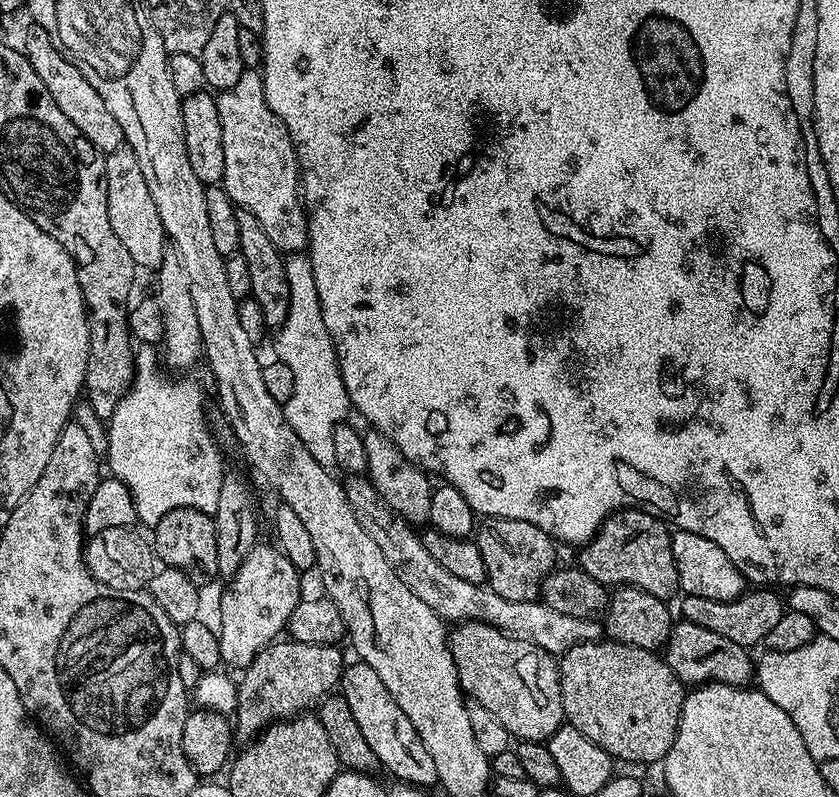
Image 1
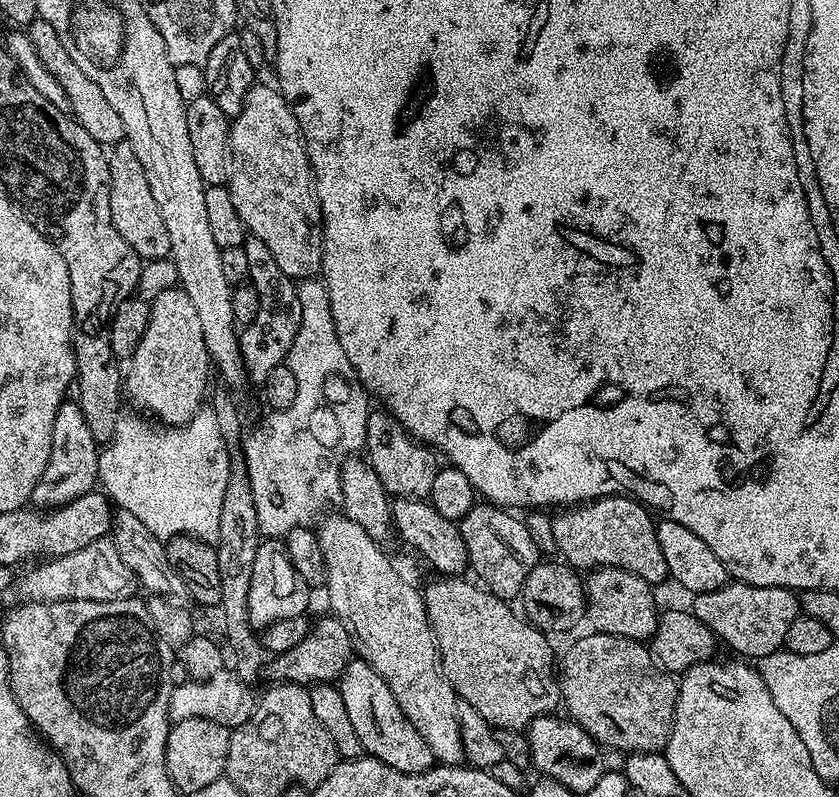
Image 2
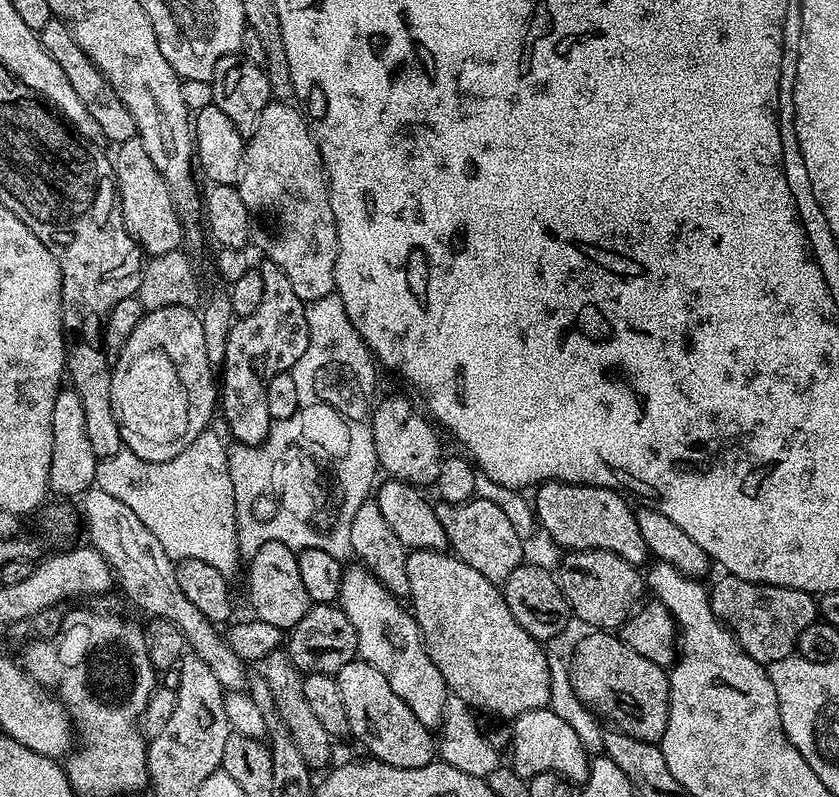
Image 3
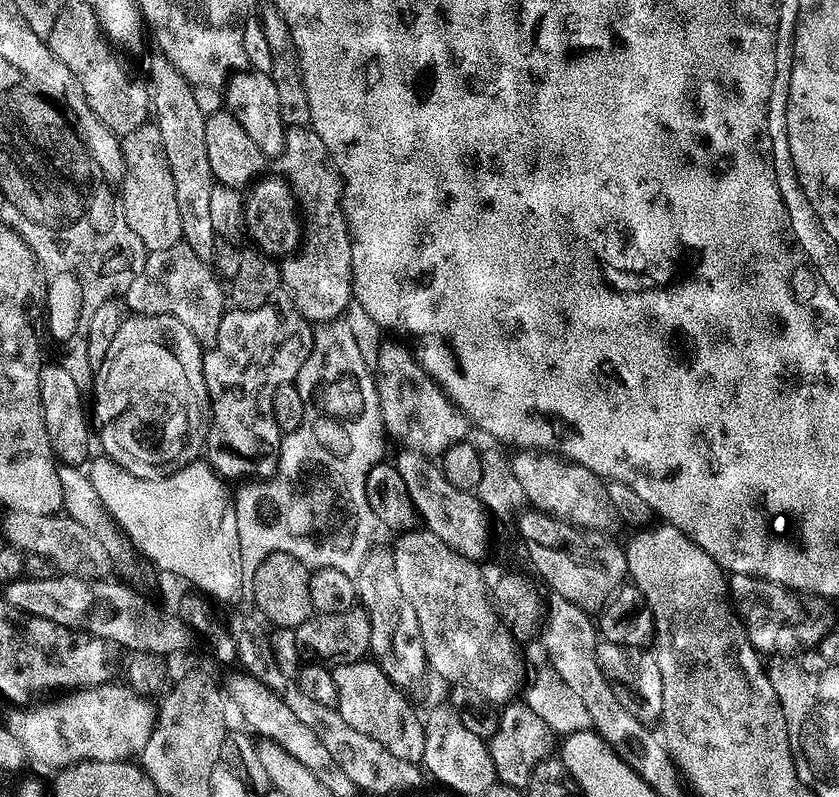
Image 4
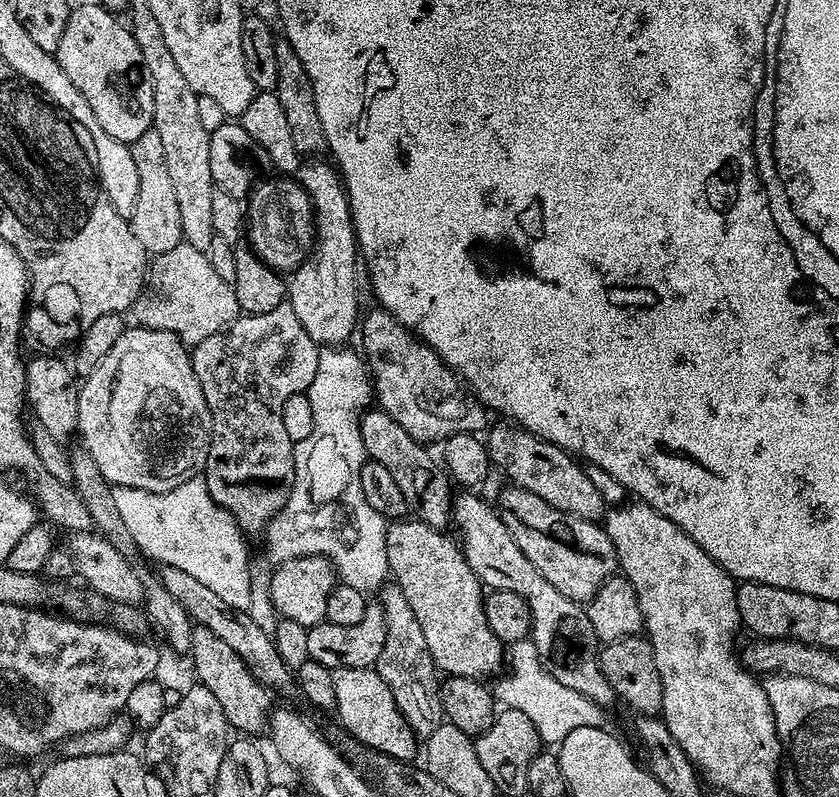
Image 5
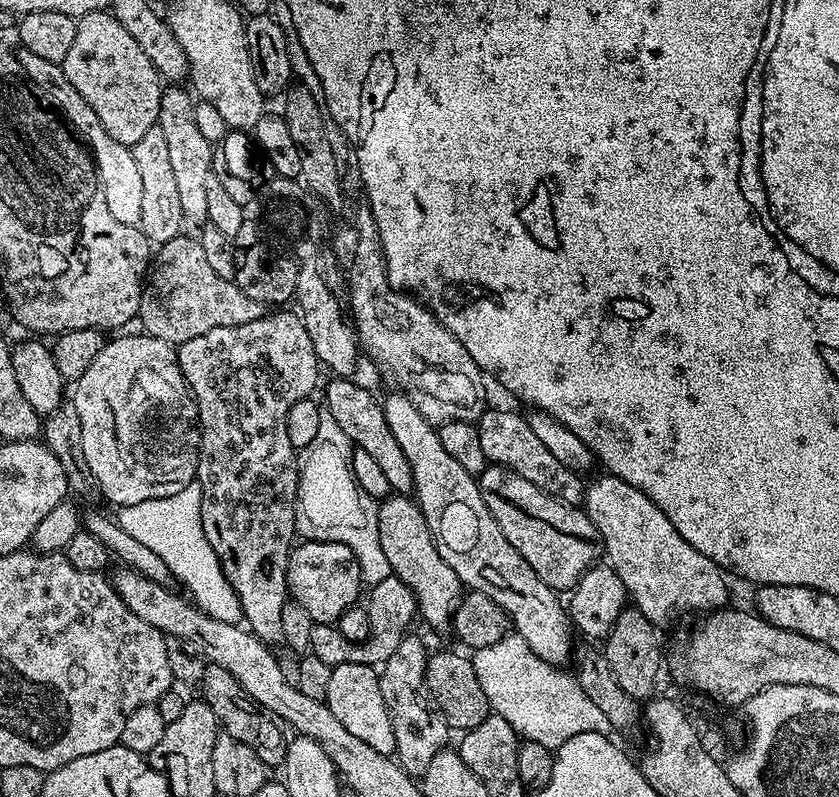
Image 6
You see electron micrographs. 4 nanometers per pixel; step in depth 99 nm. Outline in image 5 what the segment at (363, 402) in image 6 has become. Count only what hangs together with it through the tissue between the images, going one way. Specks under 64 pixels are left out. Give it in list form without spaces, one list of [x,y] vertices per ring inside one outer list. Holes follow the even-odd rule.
[[[378,406],[361,415],[360,433],[367,459],[386,466],[386,471],[394,478],[402,494],[406,494],[406,502],[415,519],[431,528],[447,529],[454,516],[454,491],[450,477],[438,463],[437,457],[435,460],[421,441],[410,438],[410,434],[406,434],[406,430],[402,430],[402,426],[398,426],[398,422],[394,422],[394,418]]]

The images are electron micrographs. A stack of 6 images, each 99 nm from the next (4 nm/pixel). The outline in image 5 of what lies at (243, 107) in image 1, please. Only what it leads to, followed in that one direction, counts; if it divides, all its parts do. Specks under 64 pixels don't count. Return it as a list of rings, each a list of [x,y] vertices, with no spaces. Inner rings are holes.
[[[320,158],[313,160],[316,160],[313,164],[301,163],[298,181],[308,193],[315,212],[315,245],[307,259],[291,273],[286,284],[286,303],[294,310],[294,314],[298,314],[298,322],[306,326],[306,334],[310,334],[310,338],[317,346],[344,346],[349,343],[352,331],[355,328],[357,331],[358,317],[361,315],[360,300],[356,297],[356,260],[358,264],[356,231],[352,225],[348,193],[344,191],[344,181],[339,171],[331,163],[323,164]]]

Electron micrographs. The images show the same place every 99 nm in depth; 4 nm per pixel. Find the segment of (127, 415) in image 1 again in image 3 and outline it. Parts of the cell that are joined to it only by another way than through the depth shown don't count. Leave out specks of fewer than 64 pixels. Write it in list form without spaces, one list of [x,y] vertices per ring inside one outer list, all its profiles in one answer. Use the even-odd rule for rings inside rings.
[[[204,431],[178,458],[161,464],[146,462],[121,450],[114,458],[97,463],[95,487],[130,506],[173,562],[207,562],[214,570],[231,577],[236,562],[242,558],[236,541],[234,486],[230,482],[228,448],[212,431]]]

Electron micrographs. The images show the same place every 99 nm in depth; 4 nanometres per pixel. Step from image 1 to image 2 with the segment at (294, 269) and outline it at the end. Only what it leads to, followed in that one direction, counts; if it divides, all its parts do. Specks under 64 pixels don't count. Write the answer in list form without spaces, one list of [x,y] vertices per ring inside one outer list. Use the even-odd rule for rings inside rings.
[[[323,279],[299,281],[296,289],[298,302],[302,302],[302,326],[298,326],[298,334],[294,336],[294,346],[290,346],[286,363],[290,370],[294,370],[294,378],[298,382],[298,398],[294,398],[294,406],[281,412],[272,412],[268,425],[243,441],[248,471],[256,476],[269,476],[276,483],[256,482],[252,485],[258,526],[268,538],[284,538],[290,530],[311,525],[311,520],[315,521],[325,511],[323,508],[332,499],[335,501],[339,497],[340,467],[349,456],[357,455],[364,448],[370,411],[369,393],[364,391],[364,383],[358,378],[354,366],[350,366],[350,358],[346,358],[342,342],[338,342],[338,334],[334,330],[334,314],[330,314],[330,294]]]

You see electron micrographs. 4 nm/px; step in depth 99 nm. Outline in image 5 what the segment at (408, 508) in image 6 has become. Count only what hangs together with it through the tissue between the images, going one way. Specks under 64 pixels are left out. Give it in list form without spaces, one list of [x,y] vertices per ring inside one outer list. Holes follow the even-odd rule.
[[[415,518],[389,523],[386,534],[388,571],[406,594],[414,618],[418,618],[418,626],[422,626],[422,634],[426,634],[426,646],[437,669],[448,676],[469,676],[483,681],[488,678],[484,676],[495,677],[505,667],[506,648],[486,622],[486,592],[466,562],[461,545],[444,535],[448,534]]]

